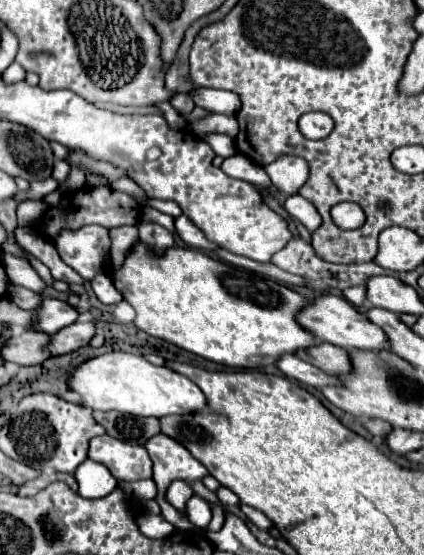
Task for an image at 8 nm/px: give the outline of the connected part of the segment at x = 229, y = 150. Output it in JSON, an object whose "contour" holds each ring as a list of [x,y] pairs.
{"contour":[[[212,133],[212,135],[204,135],[204,141],[214,149],[216,155],[220,157],[230,157],[234,155],[234,139],[230,139],[228,135],[220,135],[220,133]]]}

